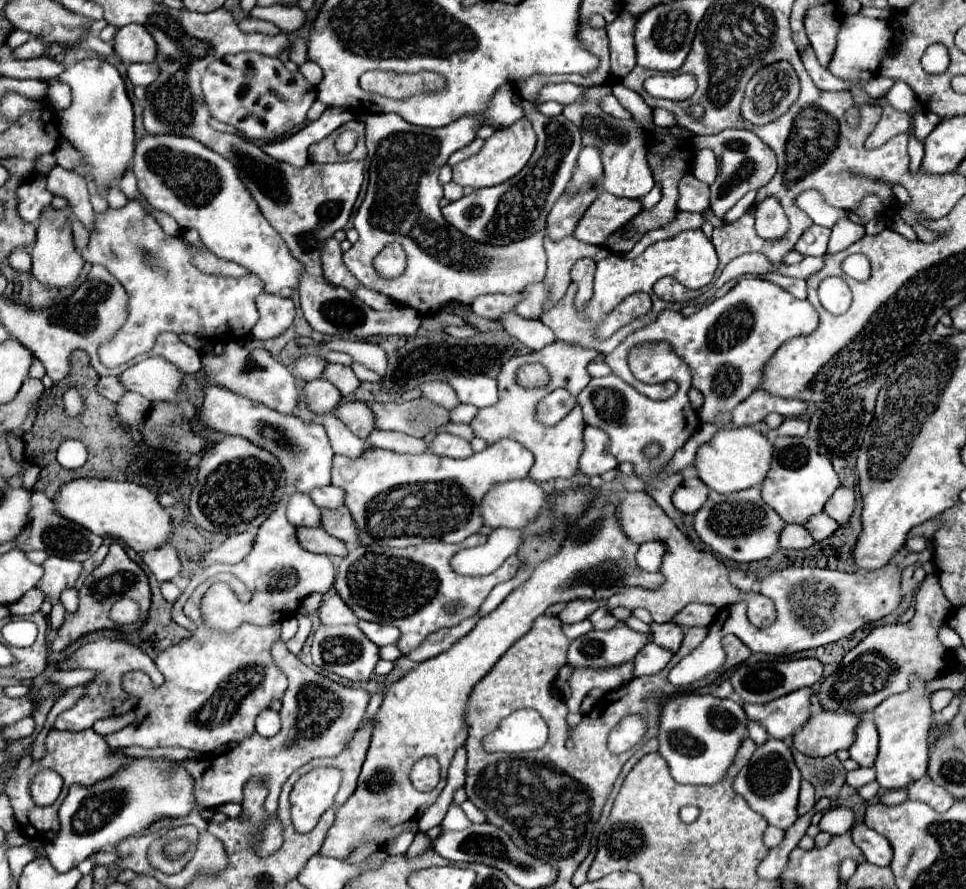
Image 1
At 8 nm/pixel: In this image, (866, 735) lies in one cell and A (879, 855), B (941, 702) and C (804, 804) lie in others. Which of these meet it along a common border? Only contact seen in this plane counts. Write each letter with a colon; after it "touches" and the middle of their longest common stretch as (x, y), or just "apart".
A: apart
B: apart
C: apart

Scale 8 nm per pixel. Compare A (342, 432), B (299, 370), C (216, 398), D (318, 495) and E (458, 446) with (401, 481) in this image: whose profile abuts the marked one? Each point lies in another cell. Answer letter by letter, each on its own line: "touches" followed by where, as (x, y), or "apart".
A: touches (353, 458)
B: apart
C: touches (331, 468)
D: touches (341, 489)
E: touches (449, 457)

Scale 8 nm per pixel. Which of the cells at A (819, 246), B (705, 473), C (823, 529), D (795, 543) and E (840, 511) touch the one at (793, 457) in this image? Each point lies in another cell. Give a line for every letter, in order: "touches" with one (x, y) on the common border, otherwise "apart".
A: apart
B: touches (770, 459)
C: touches (812, 515)
D: touches (794, 523)
E: touches (829, 496)

